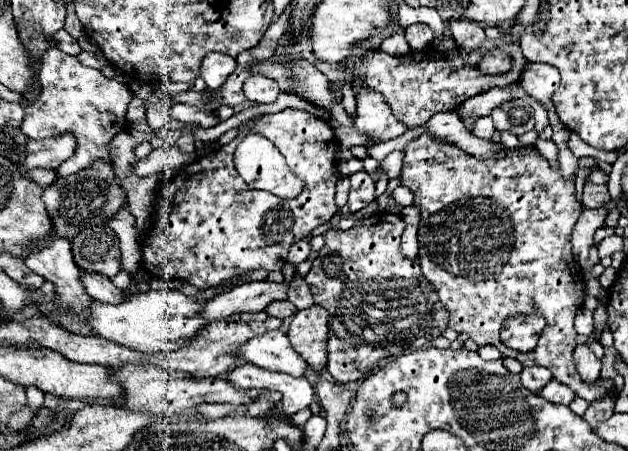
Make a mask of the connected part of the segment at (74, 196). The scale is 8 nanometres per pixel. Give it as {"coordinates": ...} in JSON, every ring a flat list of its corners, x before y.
{"coordinates":[[98,160,88,170,82,170,78,174,66,176,66,178,58,178,52,186,48,186,44,190,42,200,52,218,54,234,70,240,84,228,98,226,106,218,116,214,126,204,126,194,120,188,120,184,114,180,114,166]]}

